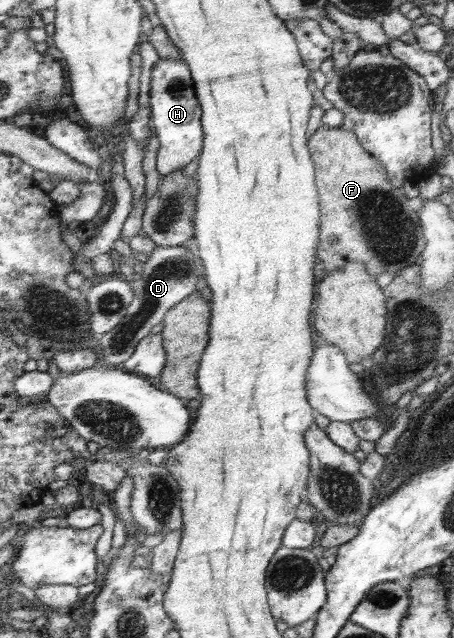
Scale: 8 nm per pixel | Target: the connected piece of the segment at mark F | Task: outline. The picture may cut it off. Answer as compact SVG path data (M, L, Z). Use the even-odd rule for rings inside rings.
M323 124L310 138L309 148L310 151L312 151L314 162L317 165L317 185L319 188L319 195L321 196L322 207L322 240L321 246L319 246L318 258L325 263L325 270L327 272L334 272L339 268L344 268L350 262L362 262L374 275L382 274L382 272L389 272L395 276L400 270L405 270L416 263L422 263L423 251L427 247L427 240L423 235L423 225L421 224L419 208L415 200L408 199L403 189L398 189L393 185L393 182L389 179L386 167L379 162L375 156L366 152L364 147L362 147L362 143L360 143L360 140L356 137L356 133L346 131L341 127L328 129L328 127Z

